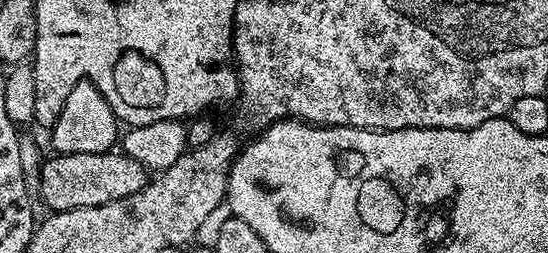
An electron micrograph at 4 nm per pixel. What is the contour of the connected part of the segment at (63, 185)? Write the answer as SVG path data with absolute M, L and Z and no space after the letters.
M120 152L107 154L57 154L53 158L46 157L41 163L41 176L39 179L39 191L41 198L50 207L50 211L70 210L78 206L102 206L111 200L123 200L123 196L131 196L139 192L147 184L147 171L139 164L139 160L128 158Z

